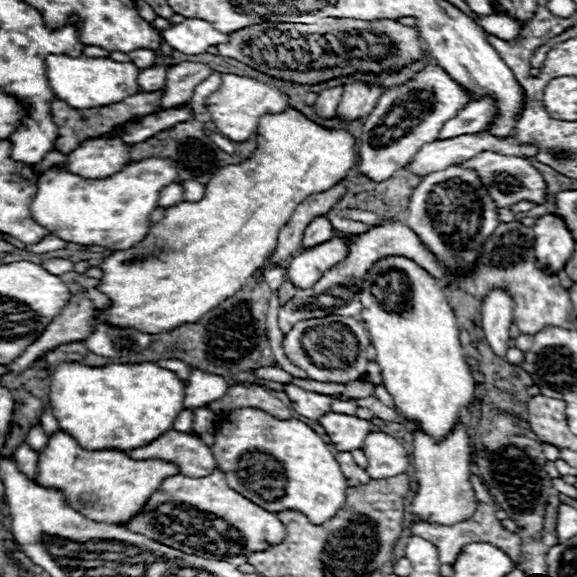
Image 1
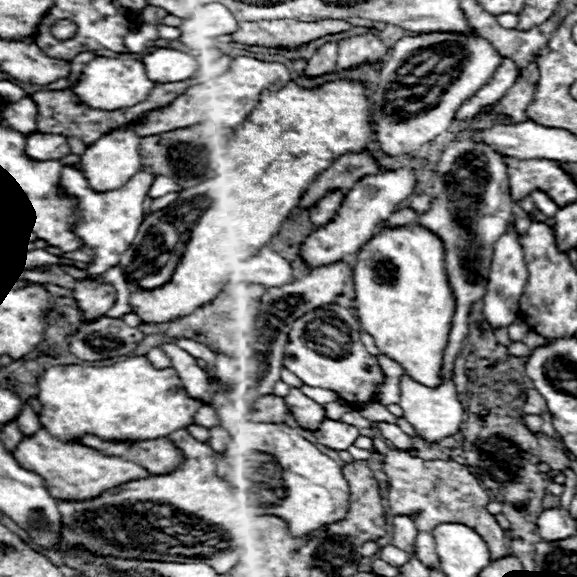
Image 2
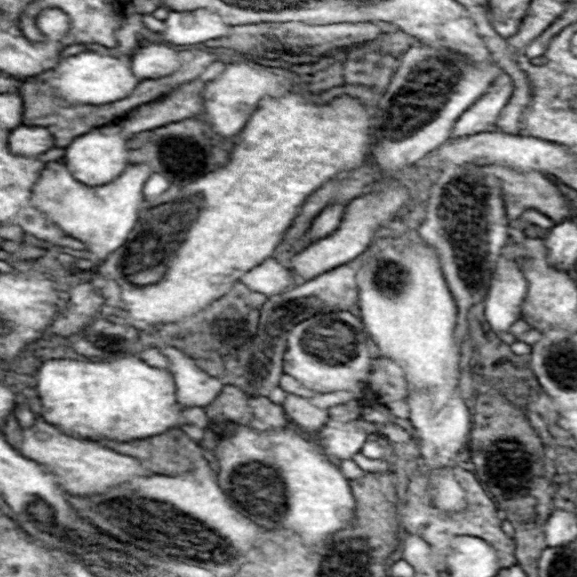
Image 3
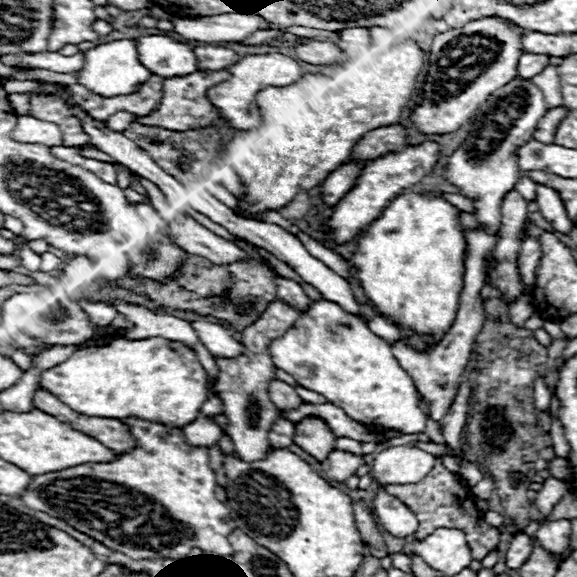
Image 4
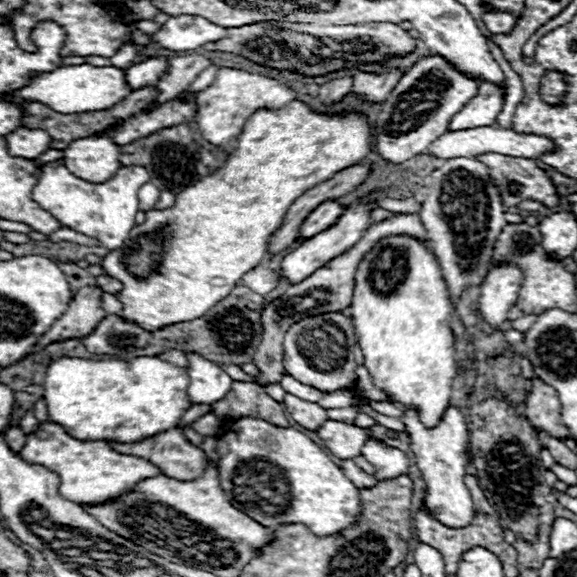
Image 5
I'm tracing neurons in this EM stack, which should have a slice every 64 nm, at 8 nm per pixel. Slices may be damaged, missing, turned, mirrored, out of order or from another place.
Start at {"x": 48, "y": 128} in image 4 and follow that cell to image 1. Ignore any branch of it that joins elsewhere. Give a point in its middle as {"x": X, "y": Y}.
{"x": 5, "y": 45}

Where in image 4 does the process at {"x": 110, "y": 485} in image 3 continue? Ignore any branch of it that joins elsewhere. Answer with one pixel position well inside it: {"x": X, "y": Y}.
{"x": 37, "y": 442}

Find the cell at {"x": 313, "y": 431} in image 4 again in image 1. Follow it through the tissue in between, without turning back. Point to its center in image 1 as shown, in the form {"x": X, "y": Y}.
{"x": 312, "y": 406}

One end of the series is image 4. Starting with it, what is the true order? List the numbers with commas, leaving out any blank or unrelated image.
4, 2, 3, 5, 1

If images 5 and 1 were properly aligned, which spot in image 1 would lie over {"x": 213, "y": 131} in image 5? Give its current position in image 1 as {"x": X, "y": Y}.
{"x": 230, "y": 127}

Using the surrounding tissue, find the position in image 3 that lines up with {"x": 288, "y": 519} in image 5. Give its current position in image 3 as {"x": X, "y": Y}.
{"x": 283, "y": 518}

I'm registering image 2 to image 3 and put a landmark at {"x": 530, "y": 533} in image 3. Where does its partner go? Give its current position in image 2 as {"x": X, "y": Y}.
{"x": 526, "y": 525}

